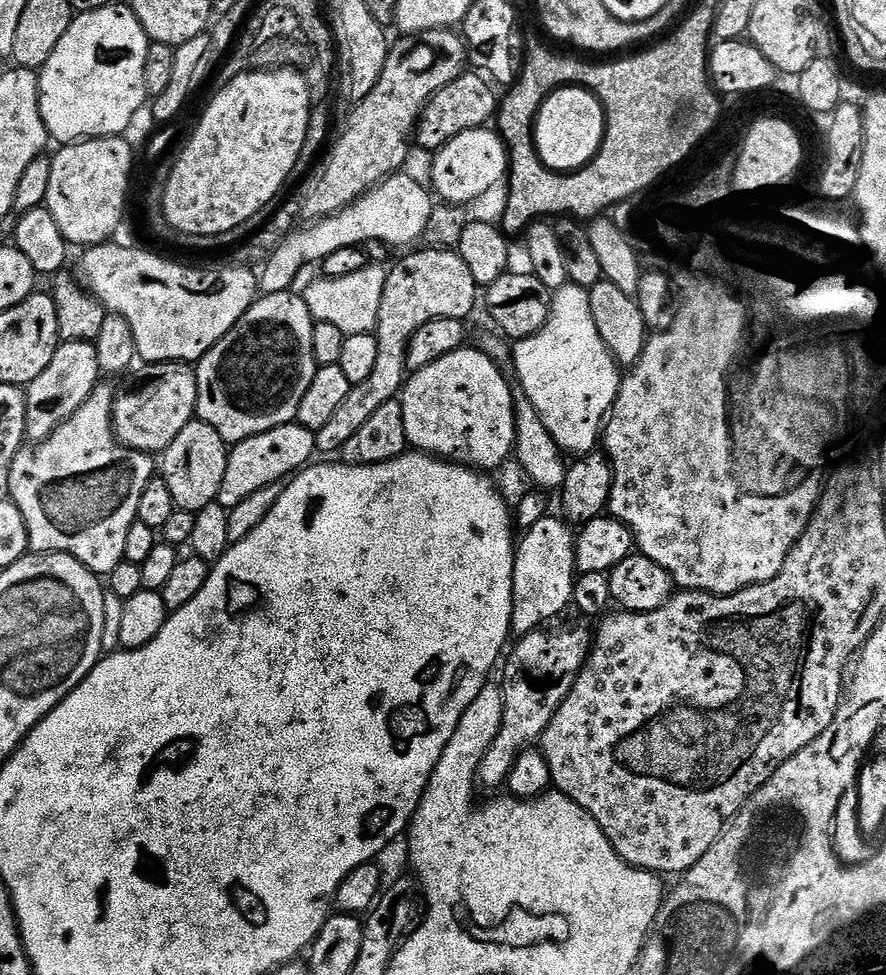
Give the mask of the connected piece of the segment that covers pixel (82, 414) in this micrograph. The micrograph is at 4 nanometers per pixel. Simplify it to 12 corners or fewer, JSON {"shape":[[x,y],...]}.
{"shape":[[97,386],[7,469],[33,553],[104,578],[157,475]]}

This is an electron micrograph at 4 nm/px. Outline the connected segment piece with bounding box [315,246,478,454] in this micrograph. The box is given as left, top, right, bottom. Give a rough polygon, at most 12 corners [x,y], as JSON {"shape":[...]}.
{"shape":[[424,246],[391,266],[378,359],[316,433],[346,441],[406,383],[410,338],[434,318],[467,321],[478,285],[459,251]]}

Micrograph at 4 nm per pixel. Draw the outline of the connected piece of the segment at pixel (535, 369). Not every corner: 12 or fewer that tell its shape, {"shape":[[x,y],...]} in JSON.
{"shape":[[587,288],[515,341],[519,391],[561,452],[597,451],[622,379]]}

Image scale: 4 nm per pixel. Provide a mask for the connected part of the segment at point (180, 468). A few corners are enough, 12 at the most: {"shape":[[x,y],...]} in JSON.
{"shape":[[199,418],[162,453],[175,507],[217,503],[230,448]]}

